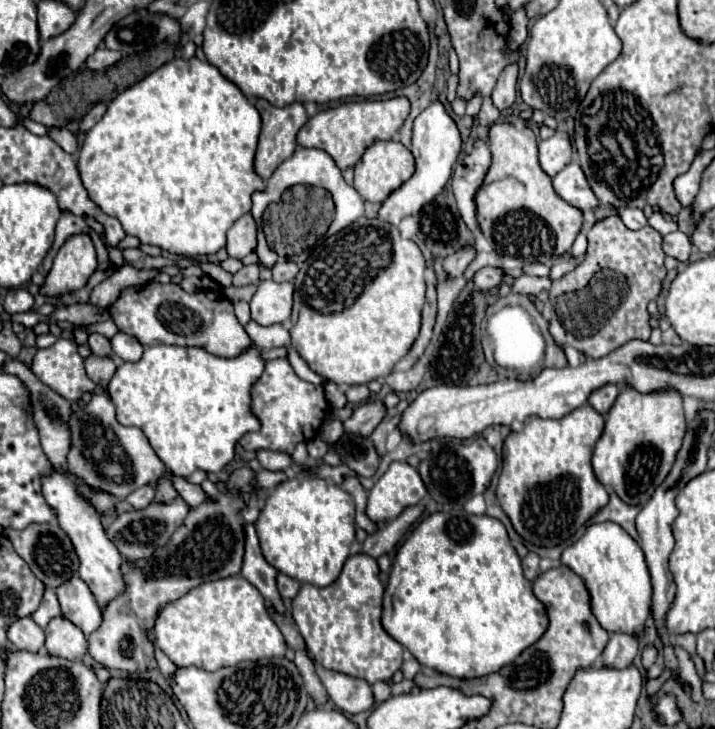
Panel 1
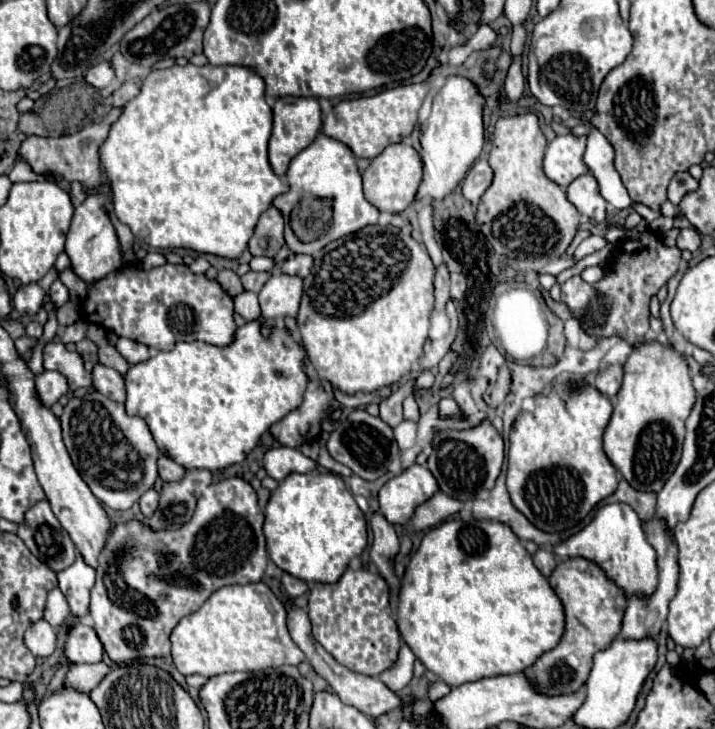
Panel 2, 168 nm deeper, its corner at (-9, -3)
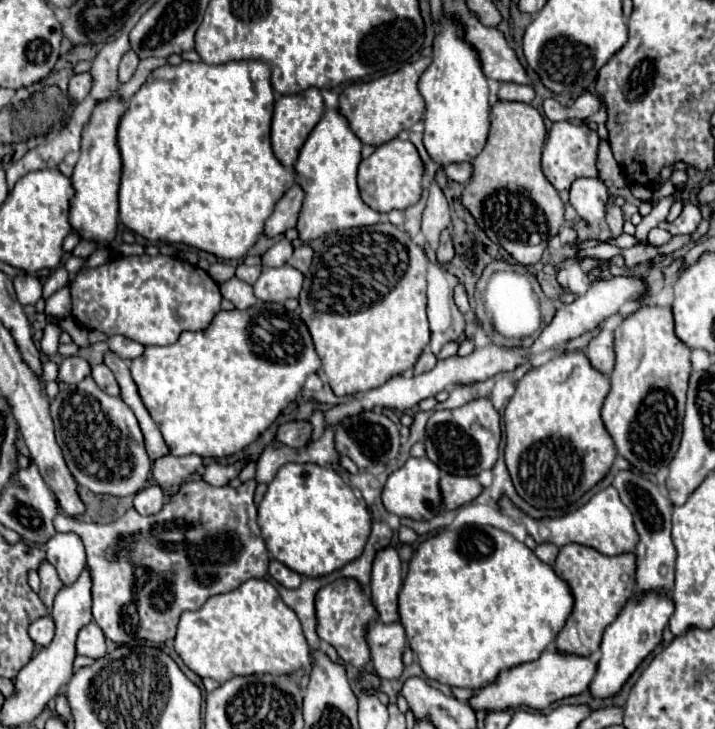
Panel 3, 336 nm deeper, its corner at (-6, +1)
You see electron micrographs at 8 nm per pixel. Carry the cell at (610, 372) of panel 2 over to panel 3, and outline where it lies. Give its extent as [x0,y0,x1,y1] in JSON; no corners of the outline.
[586,329,614,375]

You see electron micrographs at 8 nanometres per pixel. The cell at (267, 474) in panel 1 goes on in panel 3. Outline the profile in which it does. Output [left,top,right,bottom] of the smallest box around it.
[54,477,270,645]

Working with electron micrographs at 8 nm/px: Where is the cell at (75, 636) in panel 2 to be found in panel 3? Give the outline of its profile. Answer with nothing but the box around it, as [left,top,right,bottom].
[76,621,106,659]

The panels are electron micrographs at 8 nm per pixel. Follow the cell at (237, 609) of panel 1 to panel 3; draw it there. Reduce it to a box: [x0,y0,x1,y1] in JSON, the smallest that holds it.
[174,579,310,683]

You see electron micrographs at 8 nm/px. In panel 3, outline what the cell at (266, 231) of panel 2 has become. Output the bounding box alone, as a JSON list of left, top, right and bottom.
[266,183,304,235]

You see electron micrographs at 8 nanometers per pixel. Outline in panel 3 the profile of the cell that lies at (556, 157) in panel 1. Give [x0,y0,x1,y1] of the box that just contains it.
[542,121,600,191]

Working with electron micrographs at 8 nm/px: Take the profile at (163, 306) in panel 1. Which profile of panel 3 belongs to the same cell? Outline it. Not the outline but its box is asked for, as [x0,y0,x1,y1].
[70,255,220,345]

